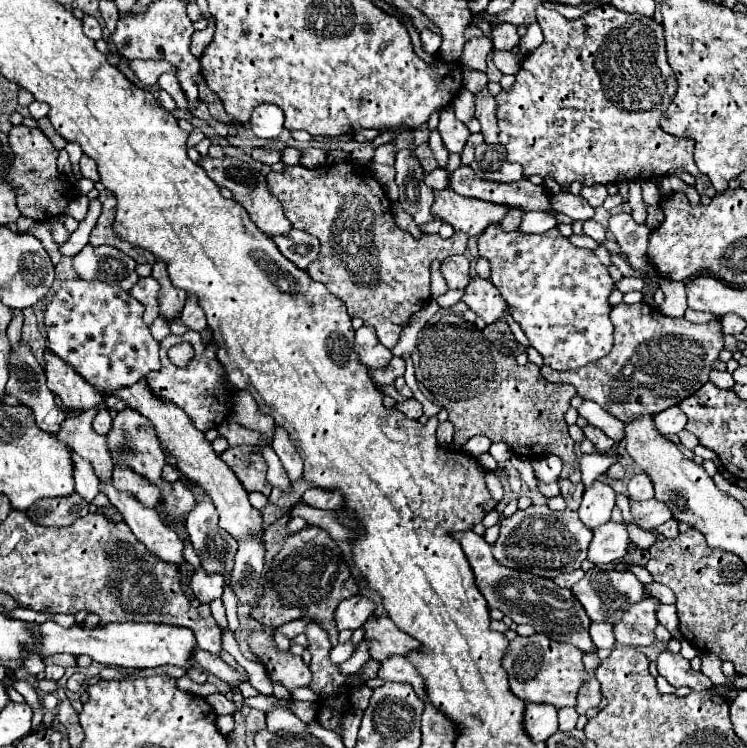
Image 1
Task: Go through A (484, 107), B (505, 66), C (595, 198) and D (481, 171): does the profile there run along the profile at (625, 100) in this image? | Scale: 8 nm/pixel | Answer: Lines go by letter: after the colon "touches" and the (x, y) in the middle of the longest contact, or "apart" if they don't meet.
A: touches (497, 119)
B: touches (520, 65)
C: touches (596, 184)
D: touches (510, 161)

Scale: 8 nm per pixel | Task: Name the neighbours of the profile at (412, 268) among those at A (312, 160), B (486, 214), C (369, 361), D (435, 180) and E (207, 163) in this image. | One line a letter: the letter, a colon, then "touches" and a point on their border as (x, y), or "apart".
A: touches (312, 168)
B: touches (462, 232)
C: touches (377, 335)
D: apart
E: touches (279, 201)

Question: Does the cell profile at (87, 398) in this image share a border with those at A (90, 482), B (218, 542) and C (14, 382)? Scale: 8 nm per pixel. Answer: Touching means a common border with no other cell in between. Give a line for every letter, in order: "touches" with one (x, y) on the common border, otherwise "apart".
A: apart
B: apart
C: touches (46, 382)

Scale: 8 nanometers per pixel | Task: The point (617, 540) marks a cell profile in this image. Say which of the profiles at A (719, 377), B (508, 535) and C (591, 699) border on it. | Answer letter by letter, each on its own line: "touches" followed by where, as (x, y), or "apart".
A: apart
B: touches (589, 544)
C: apart

